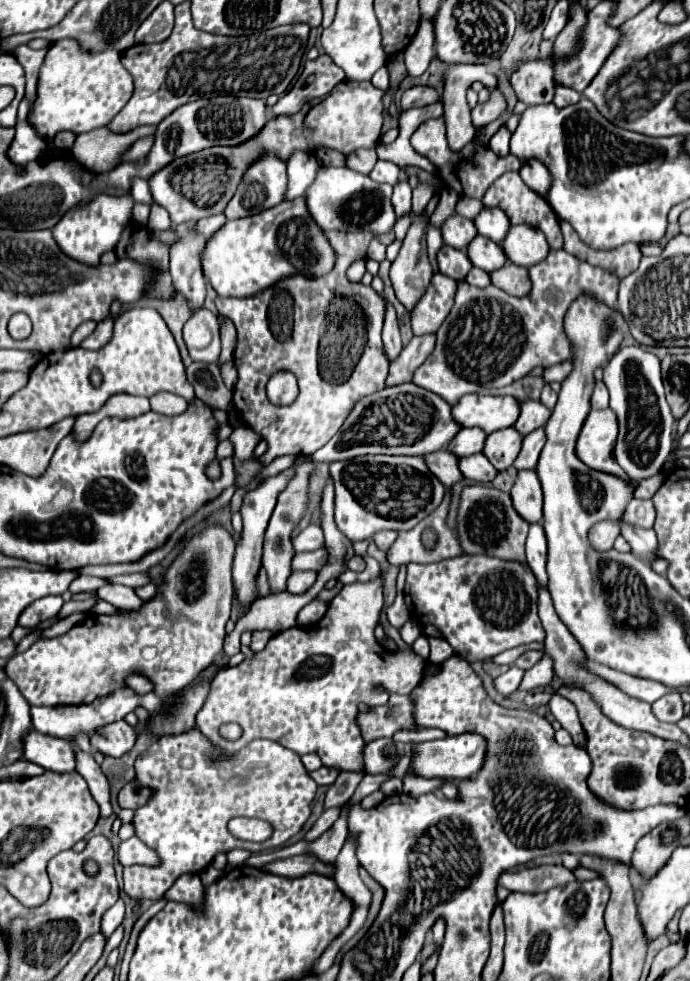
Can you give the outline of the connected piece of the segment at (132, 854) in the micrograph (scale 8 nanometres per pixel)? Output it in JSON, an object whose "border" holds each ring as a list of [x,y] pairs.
{"border":[[[132,836],[126,842],[120,842],[120,846],[118,846],[118,862],[122,866],[134,866],[134,864],[158,866],[160,864],[160,858],[142,840],[138,840],[136,836]]]}

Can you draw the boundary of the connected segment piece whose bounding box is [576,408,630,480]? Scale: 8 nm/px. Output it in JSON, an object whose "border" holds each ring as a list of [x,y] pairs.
{"border":[[[610,408],[590,410],[580,436],[576,440],[576,456],[588,466],[606,474],[622,476],[622,480],[630,480],[626,472],[614,460],[614,440],[618,436],[618,420]]]}

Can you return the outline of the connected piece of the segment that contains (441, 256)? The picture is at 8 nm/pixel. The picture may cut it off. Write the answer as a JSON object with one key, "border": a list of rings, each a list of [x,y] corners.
{"border":[[[442,246],[442,248],[438,250],[436,260],[438,260],[438,270],[440,270],[440,274],[444,274],[444,276],[448,276],[448,278],[452,278],[452,280],[456,280],[456,282],[464,280],[464,278],[466,278],[466,272],[468,272],[470,266],[472,266],[472,262],[468,260],[466,252],[456,250],[456,248],[452,248],[452,246]]]}

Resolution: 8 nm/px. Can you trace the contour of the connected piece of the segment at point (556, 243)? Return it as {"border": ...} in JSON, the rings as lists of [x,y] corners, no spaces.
{"border":[[[506,172],[502,174],[486,192],[484,200],[482,200],[484,206],[492,208],[500,208],[506,212],[506,216],[510,218],[510,224],[528,224],[528,226],[534,226],[538,230],[542,230],[546,234],[546,240],[550,244],[550,248],[562,248],[562,232],[560,232],[560,224],[558,224],[558,218],[554,214],[554,210],[550,208],[550,204],[538,196],[536,192],[532,192],[520,178],[518,172]]]}

